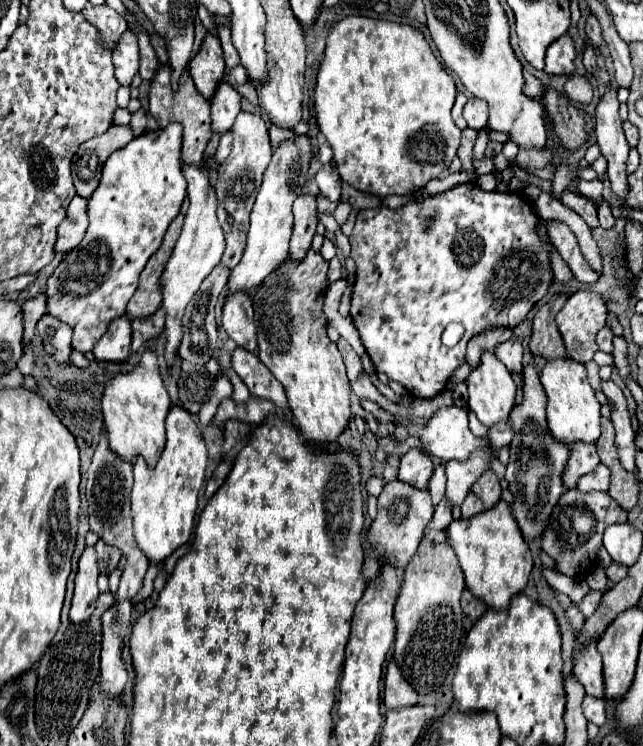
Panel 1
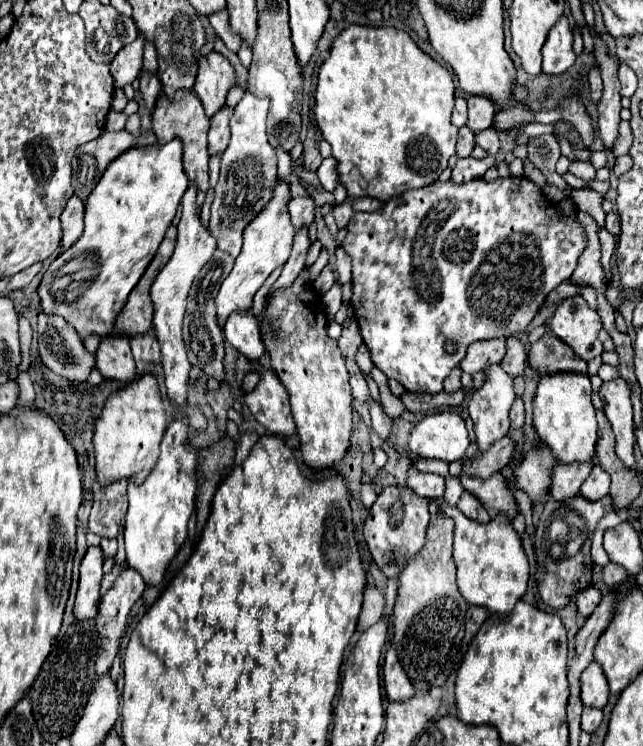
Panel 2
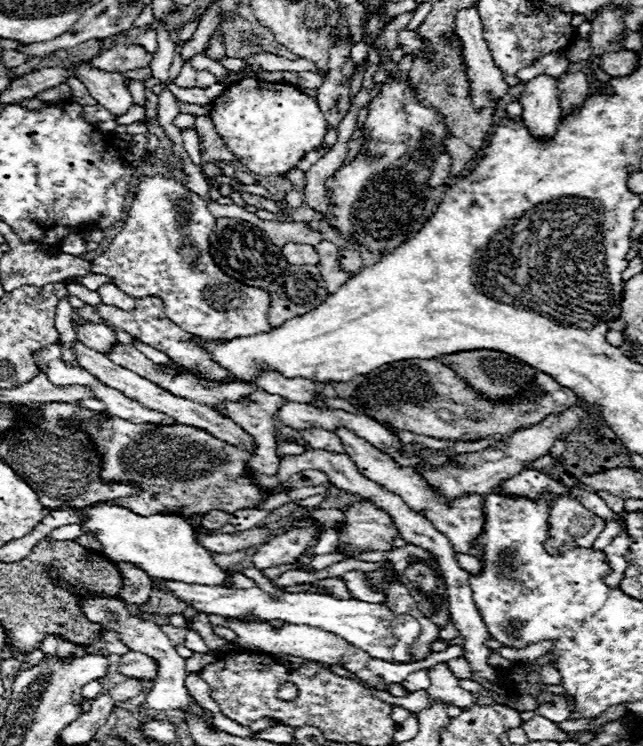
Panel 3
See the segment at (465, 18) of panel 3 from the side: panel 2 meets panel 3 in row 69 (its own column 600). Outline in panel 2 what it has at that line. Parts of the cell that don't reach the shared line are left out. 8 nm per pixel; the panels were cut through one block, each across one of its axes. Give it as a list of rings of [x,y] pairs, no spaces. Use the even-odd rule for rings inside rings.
[[[596,464],[590,472],[590,476],[584,480],[580,494],[588,500],[600,500],[604,496],[608,496],[610,490],[610,476]]]

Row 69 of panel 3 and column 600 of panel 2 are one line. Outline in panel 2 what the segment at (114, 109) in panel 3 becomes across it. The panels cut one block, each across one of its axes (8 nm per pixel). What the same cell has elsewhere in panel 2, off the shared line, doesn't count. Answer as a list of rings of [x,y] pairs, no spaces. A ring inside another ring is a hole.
[[[598,66],[588,68],[588,82],[590,82],[590,96],[594,102],[598,102],[600,92],[602,92],[602,80],[600,80],[600,68]]]

